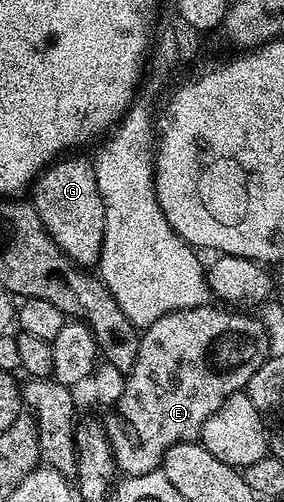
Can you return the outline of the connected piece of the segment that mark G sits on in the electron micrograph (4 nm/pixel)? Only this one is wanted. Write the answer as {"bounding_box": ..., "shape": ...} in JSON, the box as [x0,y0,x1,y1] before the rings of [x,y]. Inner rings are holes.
{"bounding_box":[34,153,105,268],"shape":[[[83,153],[60,157],[35,180],[34,191],[35,208],[55,244],[80,267],[94,268],[103,252],[105,237],[105,205],[97,185],[94,162]]]}

